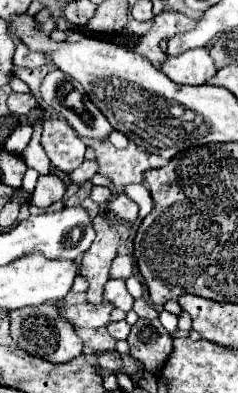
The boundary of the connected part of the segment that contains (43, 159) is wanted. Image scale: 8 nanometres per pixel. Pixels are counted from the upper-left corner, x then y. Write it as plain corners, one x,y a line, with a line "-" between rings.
34,122
34,124
32,124
32,128
34,128
32,138
30,138
28,146
24,148
24,152
22,152
20,156
22,156
22,160
26,162
26,166
28,166
28,168
38,170
40,174
48,174
48,172
50,172
50,160
48,160
48,156
46,156
44,148
42,148
42,144
40,144
42,122

